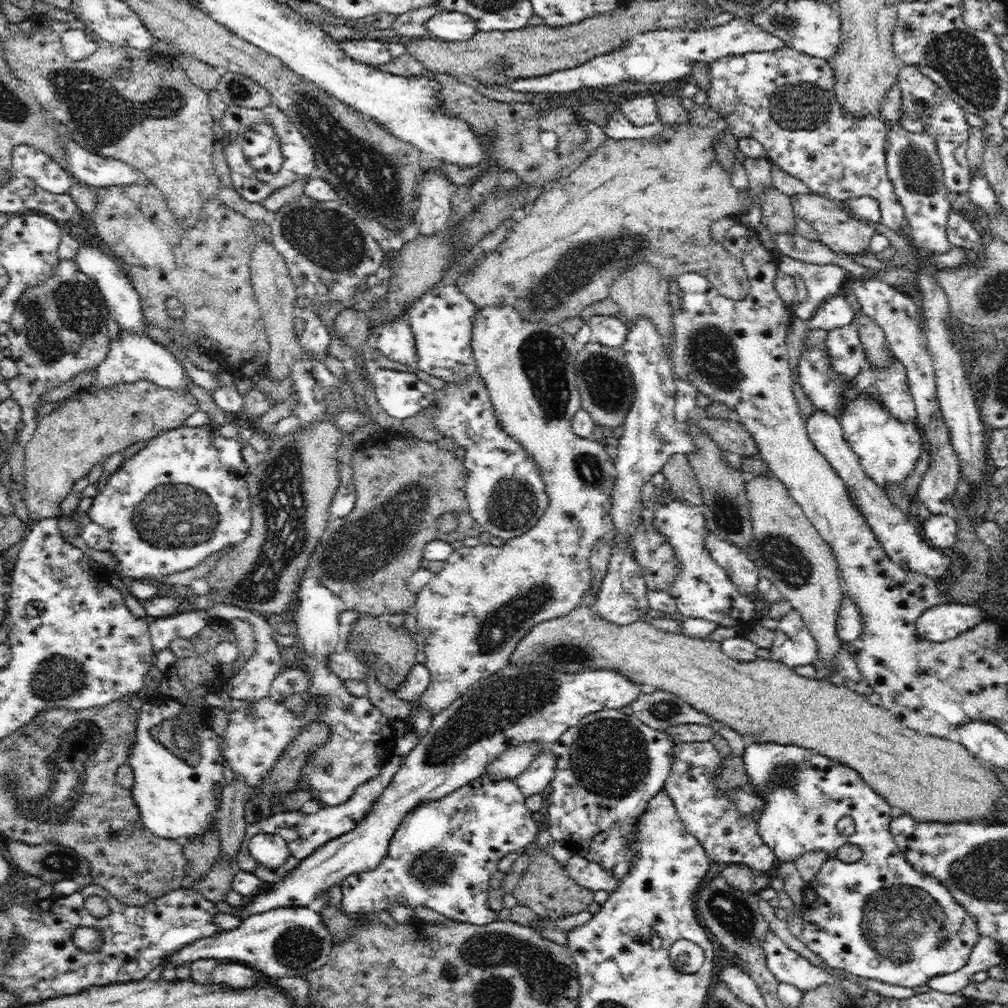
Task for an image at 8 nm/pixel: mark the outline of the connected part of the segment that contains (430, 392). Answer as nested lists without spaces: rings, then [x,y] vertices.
[[[373,368],[370,379],[380,406],[394,418],[410,418],[434,401],[436,390],[414,373]]]

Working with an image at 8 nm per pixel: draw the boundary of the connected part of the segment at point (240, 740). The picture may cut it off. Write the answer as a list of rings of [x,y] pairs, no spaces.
[[[270,697],[249,701],[251,713],[242,710],[229,712],[228,726],[221,738],[221,751],[225,764],[230,766],[236,777],[242,777],[246,784],[256,789],[268,775],[270,768],[278,762],[282,750],[286,750],[290,742],[298,736],[298,732],[310,722],[318,721],[320,707],[316,702],[318,702],[318,697],[307,699],[300,716],[296,716],[294,712],[286,708],[283,702],[272,701]]]

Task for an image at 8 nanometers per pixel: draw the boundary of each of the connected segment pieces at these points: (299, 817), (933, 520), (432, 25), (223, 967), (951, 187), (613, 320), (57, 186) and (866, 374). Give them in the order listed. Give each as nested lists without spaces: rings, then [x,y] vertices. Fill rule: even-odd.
[[[394,755],[390,758],[390,762],[382,768],[378,776],[356,789],[354,796],[348,799],[348,802],[345,804],[321,807],[314,810],[303,809],[296,812],[282,811],[279,814],[272,814],[262,821],[249,824],[237,855],[237,866],[242,871],[256,875],[261,881],[268,883],[280,882],[290,870],[294,870],[302,860],[312,855],[320,846],[323,846],[330,840],[338,838],[338,836],[348,834],[348,832],[352,832],[354,828],[357,828],[357,825],[363,822],[364,818],[371,812],[372,806],[382,795],[382,792],[391,784],[396,772],[398,772],[398,768],[400,768],[400,764],[402,764],[402,760],[404,760],[404,756]],[[260,833],[279,834],[281,838],[286,840],[291,856],[280,868],[272,869],[264,865],[256,864],[256,860],[250,853],[249,844],[253,836]]]
[[[931,514],[921,522],[922,535],[932,546],[943,551],[948,549],[958,540],[958,527],[956,519],[950,515]]]
[[[446,10],[434,14],[424,25],[429,36],[452,42],[468,40],[478,31],[476,21],[470,16]]]
[[[221,961],[213,970],[214,984],[228,984],[232,988],[252,988],[258,978],[264,978],[256,969],[243,963]]]
[[[901,64],[896,83],[901,88],[901,110],[907,116],[919,116],[925,124],[923,132],[935,140],[946,188],[952,195],[967,192],[971,180],[967,159],[968,136],[970,136],[971,126],[964,117],[966,110],[953,102],[933,80],[911,64]]]
[[[592,316],[587,324],[590,326],[592,339],[599,344],[612,348],[624,345],[628,325],[625,325],[619,316]]]
[[[22,143],[14,147],[11,155],[15,174],[31,178],[38,186],[54,194],[69,191],[72,180],[68,172],[42,150]]]
[[[895,357],[886,370],[871,368],[865,360],[853,386],[858,392],[867,392],[881,402],[900,422],[912,422],[917,418],[906,368]]]

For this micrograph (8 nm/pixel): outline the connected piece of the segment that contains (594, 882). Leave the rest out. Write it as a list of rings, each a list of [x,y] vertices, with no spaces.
[[[573,855],[563,869],[574,879],[576,884],[594,892],[606,890],[614,892],[620,880],[601,867],[601,864]]]

